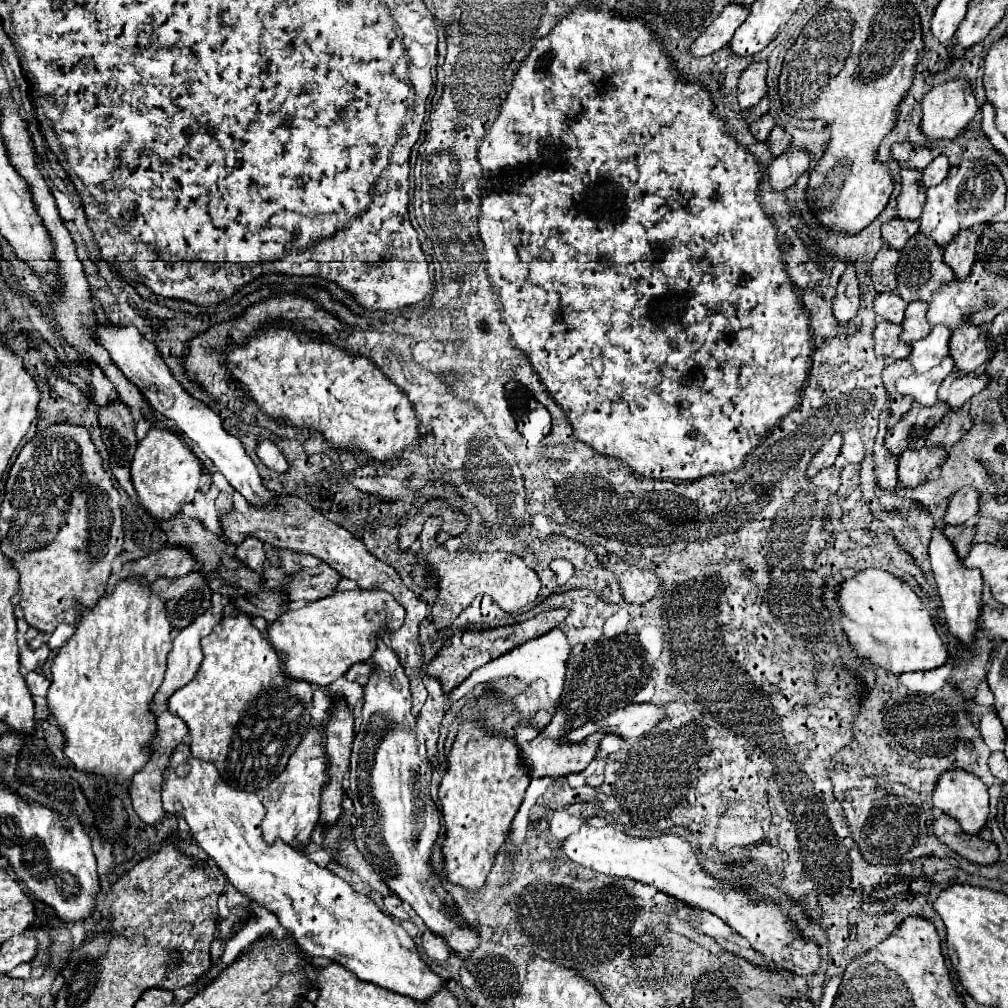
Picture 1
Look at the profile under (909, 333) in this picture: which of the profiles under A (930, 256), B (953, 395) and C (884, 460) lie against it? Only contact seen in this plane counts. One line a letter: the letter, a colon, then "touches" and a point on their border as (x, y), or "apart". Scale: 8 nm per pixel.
A: touches (918, 300)
B: apart
C: apart

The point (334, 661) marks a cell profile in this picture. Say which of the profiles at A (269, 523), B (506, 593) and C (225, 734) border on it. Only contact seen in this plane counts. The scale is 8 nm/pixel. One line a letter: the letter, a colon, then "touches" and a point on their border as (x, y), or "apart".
A: touches (395, 601)
B: apart
C: touches (292, 679)

